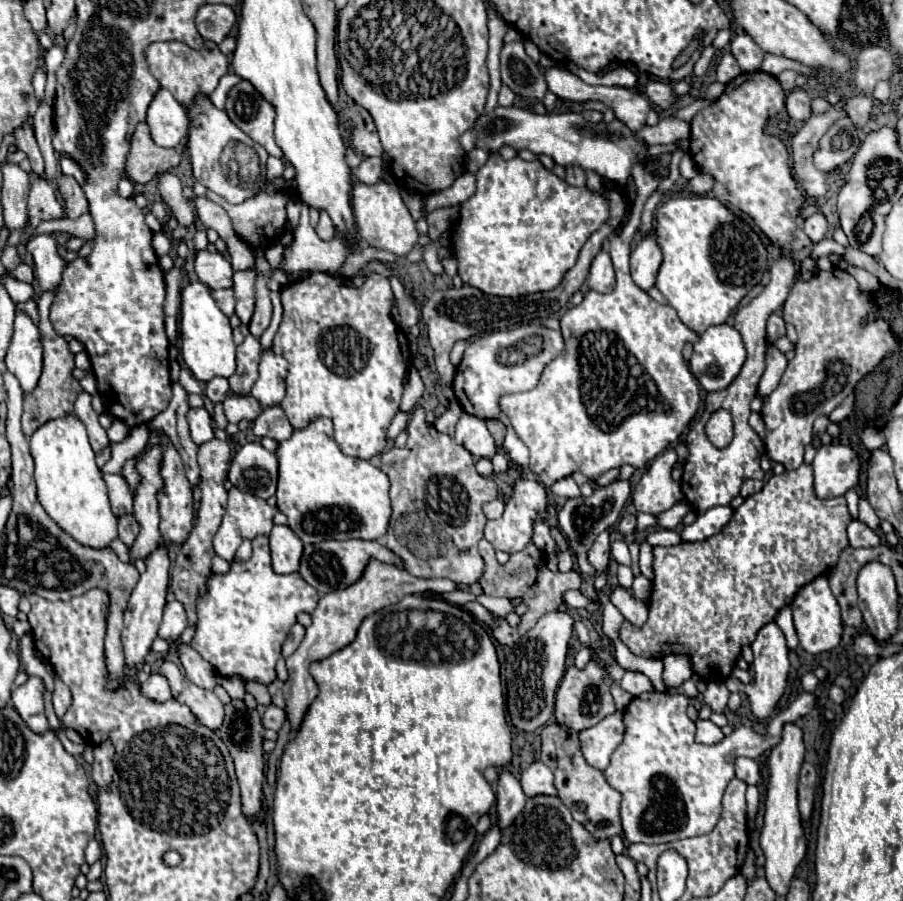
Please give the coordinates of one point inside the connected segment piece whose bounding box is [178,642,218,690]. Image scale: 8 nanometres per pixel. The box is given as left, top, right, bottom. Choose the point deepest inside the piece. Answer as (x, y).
(197, 669)

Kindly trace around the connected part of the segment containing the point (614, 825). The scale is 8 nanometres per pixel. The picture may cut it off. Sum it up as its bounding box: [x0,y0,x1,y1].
[540,724,622,838]

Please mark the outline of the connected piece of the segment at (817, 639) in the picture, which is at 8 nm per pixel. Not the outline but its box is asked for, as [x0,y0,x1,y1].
[792,576,842,654]

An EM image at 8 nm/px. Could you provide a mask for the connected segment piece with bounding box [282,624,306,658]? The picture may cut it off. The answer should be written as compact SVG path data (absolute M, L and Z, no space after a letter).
M294 624L292 626L292 630L290 630L290 634L288 634L288 638L286 638L286 642L284 642L284 646L282 646L282 658L288 658L298 646L300 646L300 642L302 642L302 638L304 638L304 626L300 626L300 624Z

